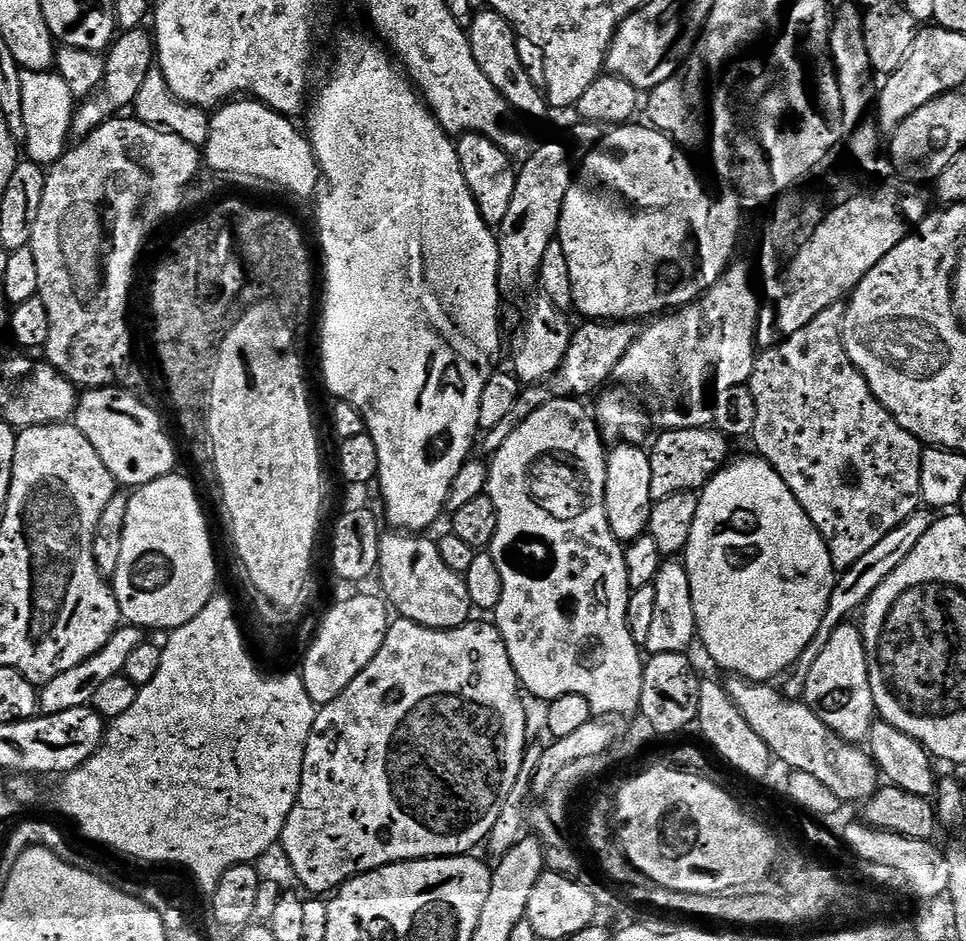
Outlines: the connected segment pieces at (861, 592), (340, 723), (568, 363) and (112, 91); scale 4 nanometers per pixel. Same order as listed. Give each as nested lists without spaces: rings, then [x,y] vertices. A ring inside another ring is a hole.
[[[918,508],[899,526],[899,528],[912,528],[912,536],[908,536],[908,544],[896,544],[896,548],[892,548],[891,532],[886,538],[882,538],[881,542],[878,542],[878,546],[876,546],[874,550],[870,550],[870,553],[864,554],[854,566],[839,575],[839,578],[833,585],[830,602],[827,604],[826,614],[824,614],[822,618],[822,625],[818,628],[817,634],[811,640],[810,646],[802,652],[796,661],[790,674],[792,678],[785,682],[784,688],[782,687],[782,694],[785,699],[795,701],[803,699],[806,678],[809,677],[809,668],[813,666],[815,659],[821,654],[823,647],[825,647],[830,640],[830,636],[833,634],[834,630],[840,624],[845,623],[847,618],[851,617],[848,615],[855,609],[857,611],[867,603],[874,590],[876,590],[886,577],[907,558],[910,550],[917,545],[922,535],[926,534],[926,530],[932,525],[933,519],[933,513],[929,509]],[[896,552],[902,552],[902,554],[896,554]]]
[[[403,618],[393,619],[389,623],[388,633],[384,636],[378,654],[374,654],[366,670],[362,670],[362,674],[358,674],[358,678],[354,678],[354,682],[350,682],[350,686],[346,686],[346,690],[342,690],[338,698],[334,698],[317,711],[310,738],[306,742],[298,798],[290,810],[288,821],[284,823],[278,844],[279,847],[284,847],[284,856],[288,859],[293,874],[300,879],[301,886],[312,892],[308,894],[328,891],[331,893],[361,872],[373,872],[375,868],[399,864],[401,860],[426,860],[471,853],[472,834],[480,839],[480,842],[487,841],[490,830],[494,830],[494,822],[498,822],[498,814],[502,814],[506,798],[510,798],[510,790],[514,790],[514,782],[518,782],[518,778],[525,771],[524,747],[528,744],[528,712],[524,709],[523,698],[525,699],[522,695],[522,685],[516,679],[516,671],[510,662],[506,642],[496,629],[495,623],[469,622],[460,628],[440,632],[436,628],[427,628]]]
[[[585,321],[584,325],[579,326],[573,331],[570,346],[567,348],[560,363],[559,368],[550,375],[546,381],[546,385],[539,384],[525,387],[519,398],[515,402],[515,413],[527,414],[536,412],[544,404],[548,404],[553,398],[555,399],[571,399],[585,398],[590,392],[595,393],[601,389],[609,378],[615,373],[618,362],[625,356],[626,350],[630,348],[640,333],[639,325],[635,321]]]
[[[139,28],[123,32],[113,41],[104,58],[104,75],[100,91],[83,101],[72,115],[71,135],[73,137],[88,136],[99,125],[113,119],[119,113],[118,110],[126,106],[131,107],[135,103],[138,90],[142,88],[142,83],[153,71],[155,63],[153,37],[144,31],[145,29]]]

